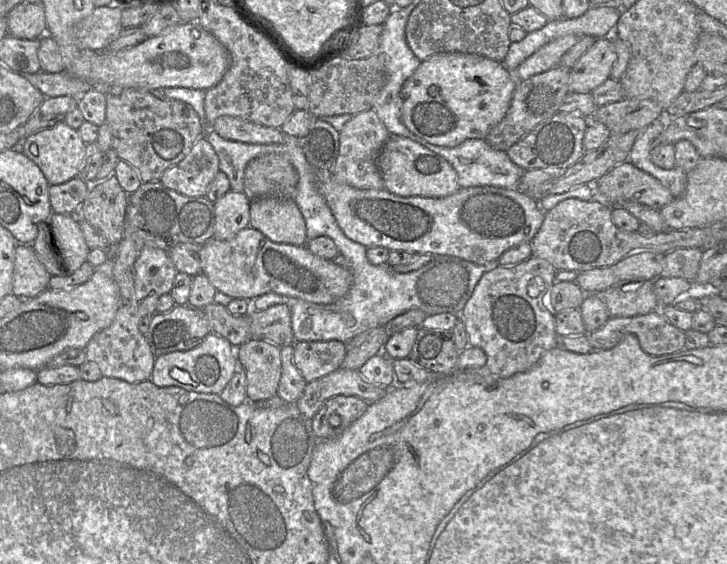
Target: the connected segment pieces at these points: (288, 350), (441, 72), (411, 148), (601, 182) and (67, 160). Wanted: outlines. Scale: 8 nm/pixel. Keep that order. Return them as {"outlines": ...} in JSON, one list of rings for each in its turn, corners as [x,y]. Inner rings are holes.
{"outlines":[[[[293,345],[280,348],[281,352],[281,378],[277,396],[286,403],[296,403],[303,394],[307,382],[294,365]]],[[[441,52],[436,53],[426,60],[423,60],[415,72],[405,81],[401,89],[402,108],[401,119],[404,125],[416,136],[426,140],[427,142],[442,146],[442,147],[455,147],[467,139],[485,139],[489,131],[495,127],[506,115],[513,93],[515,91],[518,80],[514,74],[509,71],[502,62],[469,53],[459,52]]],[[[391,136],[377,160],[384,189],[401,197],[422,196],[442,198],[460,189],[458,174],[442,156],[403,136]]],[[[629,161],[616,165],[594,183],[593,200],[604,201],[611,208],[616,207],[618,203],[629,200],[659,211],[673,199],[672,193],[659,180]]],[[[64,121],[23,139],[23,153],[40,168],[49,185],[63,184],[78,177],[84,164],[85,151],[86,143],[78,130]]]]}

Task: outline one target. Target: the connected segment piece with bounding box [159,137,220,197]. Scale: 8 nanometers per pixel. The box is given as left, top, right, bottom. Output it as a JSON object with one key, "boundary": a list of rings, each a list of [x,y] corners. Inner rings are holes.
{"boundary":[[[201,137],[183,160],[162,173],[159,182],[188,197],[205,196],[219,171],[215,150],[205,137]]]}

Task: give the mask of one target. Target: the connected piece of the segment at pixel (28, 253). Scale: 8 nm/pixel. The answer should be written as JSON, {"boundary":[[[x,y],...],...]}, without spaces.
{"boundary":[[[17,244],[11,293],[22,299],[33,298],[48,289],[51,274],[38,260],[29,244]]]}

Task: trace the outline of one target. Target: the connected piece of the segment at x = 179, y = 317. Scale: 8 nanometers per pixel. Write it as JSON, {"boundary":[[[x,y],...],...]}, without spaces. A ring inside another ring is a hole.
{"boundary":[[[175,305],[165,313],[155,313],[144,333],[153,354],[186,351],[198,346],[211,333],[207,319],[200,309]]]}

